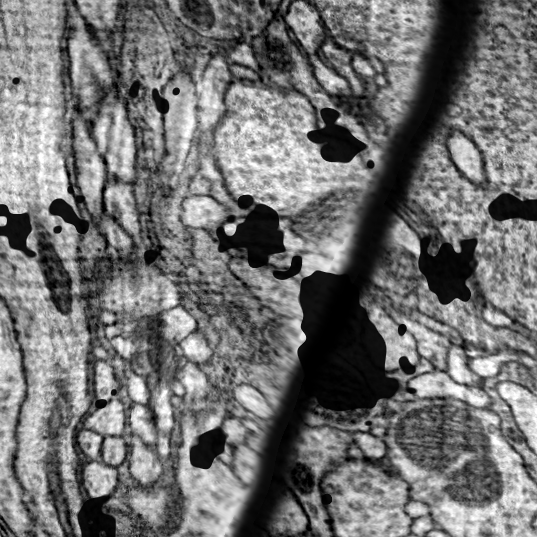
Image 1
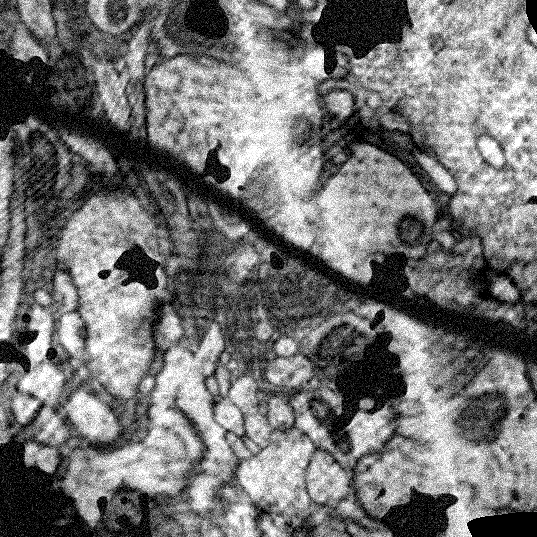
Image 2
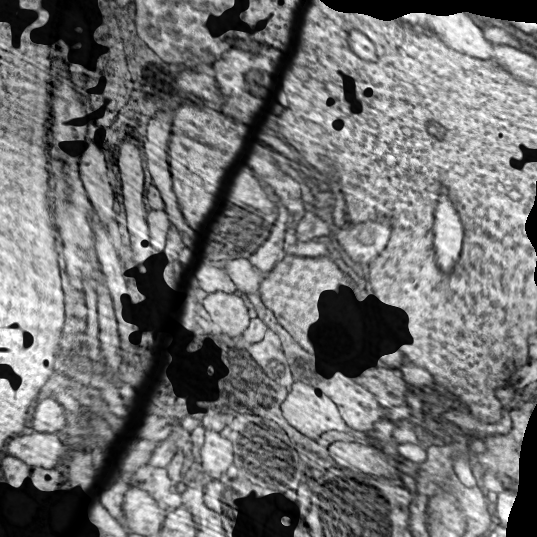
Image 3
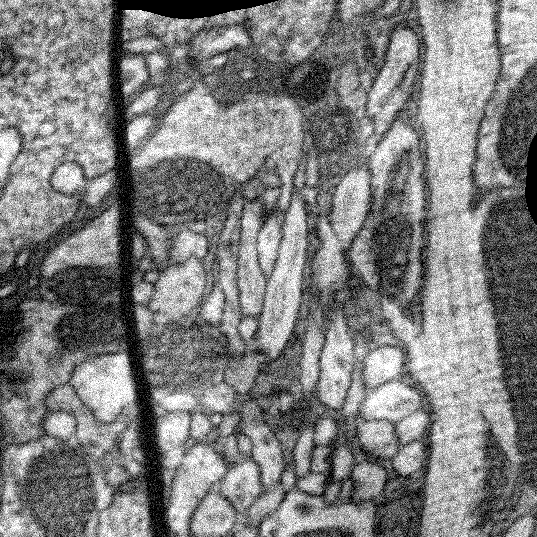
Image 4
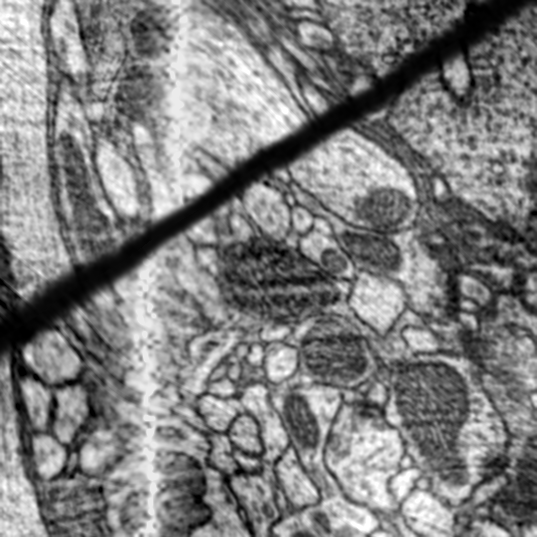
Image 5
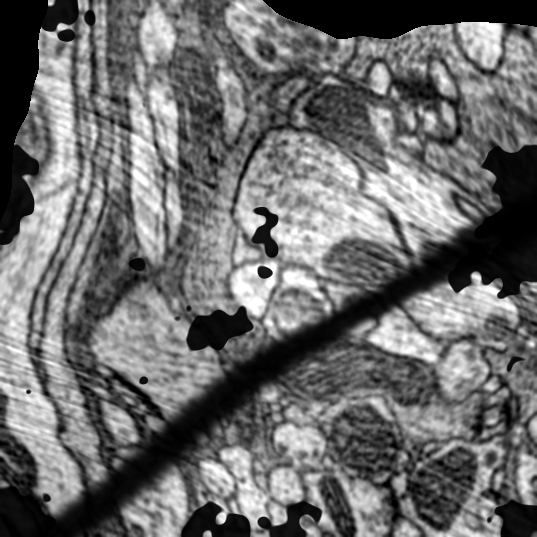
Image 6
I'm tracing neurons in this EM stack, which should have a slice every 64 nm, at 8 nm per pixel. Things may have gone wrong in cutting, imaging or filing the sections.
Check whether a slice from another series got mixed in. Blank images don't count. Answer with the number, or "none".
none

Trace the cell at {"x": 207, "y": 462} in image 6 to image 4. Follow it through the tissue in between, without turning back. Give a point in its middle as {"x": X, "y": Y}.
{"x": 239, "y": 487}

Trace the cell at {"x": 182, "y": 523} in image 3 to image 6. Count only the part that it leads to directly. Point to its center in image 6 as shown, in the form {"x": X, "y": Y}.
{"x": 287, "y": 488}

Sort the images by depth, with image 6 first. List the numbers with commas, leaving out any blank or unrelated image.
6, 2, 1, 3, 5, 4

